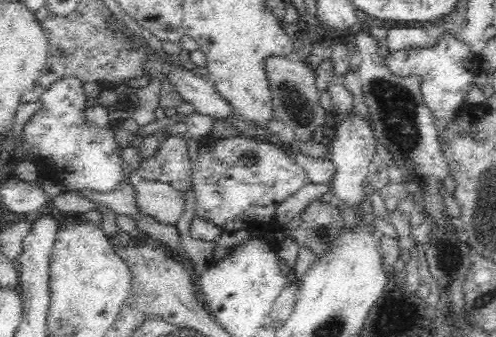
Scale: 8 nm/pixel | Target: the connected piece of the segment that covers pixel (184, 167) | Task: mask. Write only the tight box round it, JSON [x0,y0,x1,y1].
[137,137,191,195]

